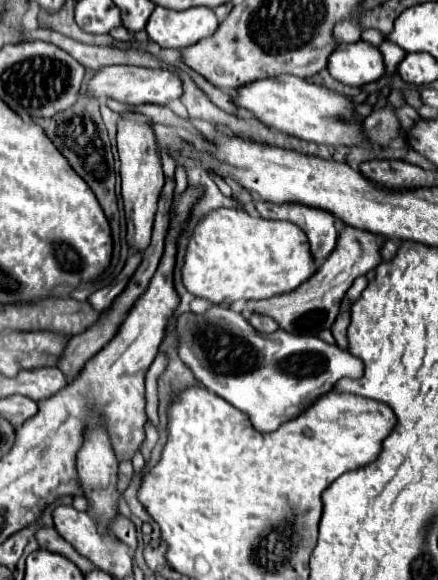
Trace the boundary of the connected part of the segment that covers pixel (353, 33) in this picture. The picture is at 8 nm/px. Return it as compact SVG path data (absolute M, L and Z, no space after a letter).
M342 21L334 27L334 37L338 43L355 43L360 40L360 27L356 21Z

